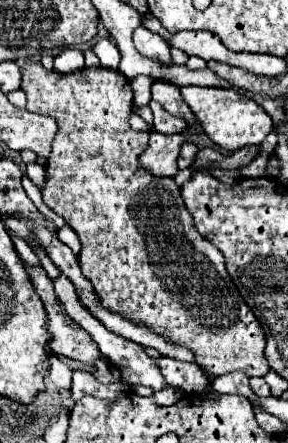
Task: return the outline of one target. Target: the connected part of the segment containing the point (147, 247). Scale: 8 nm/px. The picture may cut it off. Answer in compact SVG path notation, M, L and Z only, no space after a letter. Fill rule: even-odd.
M28 61L22 69L22 83L20 89L26 93L28 103L26 109L30 113L40 113L40 115L50 115L56 123L58 123L58 133L52 141L52 155L48 159L46 165L46 173L48 173L48 181L42 189L42 199L44 203L58 213L60 217L64 217L64 221L78 233L80 243L82 243L82 251L78 255L82 273L86 279L90 279L94 283L94 289L98 291L98 297L102 299L102 305L110 311L118 311L120 315L126 315L130 321L138 321L148 325L150 329L154 329L158 335L168 337L172 343L180 343L184 347L190 347L196 353L196 363L202 365L204 371L214 373L214 375L226 375L226 373L234 373L234 371L242 371L248 377L264 377L270 371L270 365L266 363L264 357L264 345L266 339L262 335L262 327L258 323L258 319L254 317L254 313L250 311L250 307L244 303L244 299L240 297L240 291L236 289L234 281L230 279L226 267L224 267L224 255L208 241L204 239L196 227L194 227L194 219L188 213L182 197L180 197L180 187L176 185L176 181L172 177L154 177L152 173L148 173L146 169L142 169L140 165L140 155L146 151L148 147L148 133L144 131L134 131L128 123L130 111L132 111L132 87L128 83L128 79L114 69L104 69L104 67L96 67L96 69L78 69L72 73L58 73L58 71L48 71L42 67L42 63L34 63Z

